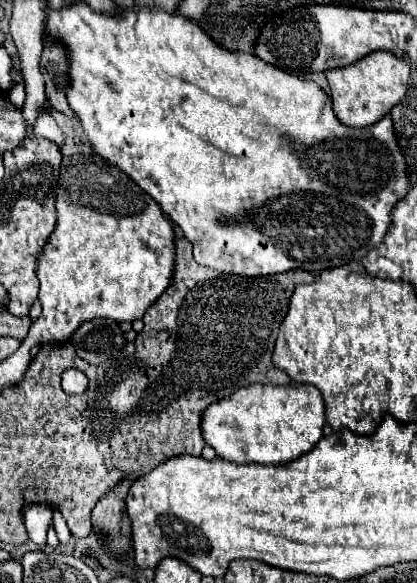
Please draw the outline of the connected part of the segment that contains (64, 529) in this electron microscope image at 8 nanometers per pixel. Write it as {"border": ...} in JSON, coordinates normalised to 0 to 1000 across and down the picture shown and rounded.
{"border":[[[139,873],[127,875],[127,904],[141,930],[158,935],[170,923],[168,909]]]}

